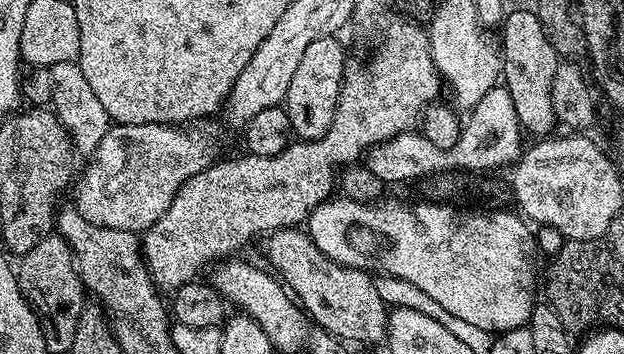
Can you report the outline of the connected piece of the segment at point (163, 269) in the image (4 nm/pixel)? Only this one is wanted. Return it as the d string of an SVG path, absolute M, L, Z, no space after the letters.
M411 19L403 20L397 25L387 26L388 34L377 47L376 54L369 59L368 65L345 68L340 98L326 135L317 141L293 140L276 157L248 153L244 157L232 157L229 161L217 160L209 169L198 171L198 175L182 183L178 195L174 195L174 203L166 207L166 215L162 215L158 223L142 234L144 261L157 290L175 291L197 280L201 276L200 269L207 270L213 263L231 258L235 254L232 252L242 248L251 237L263 238L278 229L303 226L308 216L333 196L341 170L357 164L373 145L415 130L421 124L424 108L439 98L436 96L440 93L440 85L442 89L442 78L430 55L427 28Z

